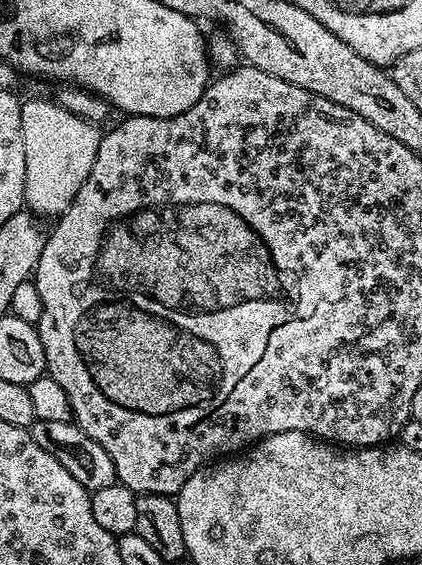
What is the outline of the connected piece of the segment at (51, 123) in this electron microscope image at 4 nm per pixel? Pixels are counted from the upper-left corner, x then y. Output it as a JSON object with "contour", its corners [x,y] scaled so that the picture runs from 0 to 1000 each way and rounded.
{"contour":[[[135,181],[52,182],[52,241],[57,242],[57,320],[62,322],[59,365],[83,382],[147,381],[171,363],[190,327],[218,306],[227,264],[237,244],[235,227],[178,209]]]}

